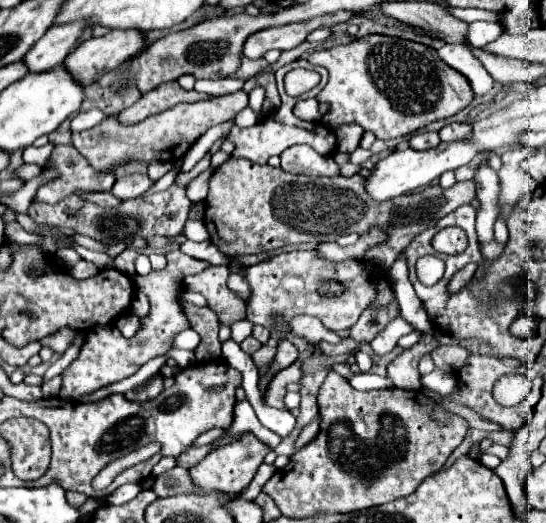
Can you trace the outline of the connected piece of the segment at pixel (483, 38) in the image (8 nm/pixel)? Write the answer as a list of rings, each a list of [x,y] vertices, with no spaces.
[[[472,22],[468,42],[474,48],[484,48],[488,42],[498,38],[502,32],[504,32],[504,28],[502,28],[500,22],[496,22],[496,24],[492,24],[492,22]]]

